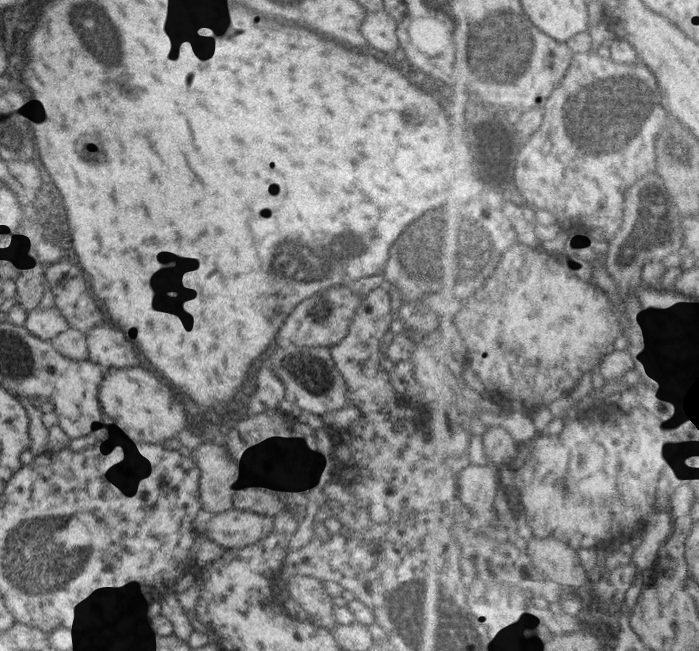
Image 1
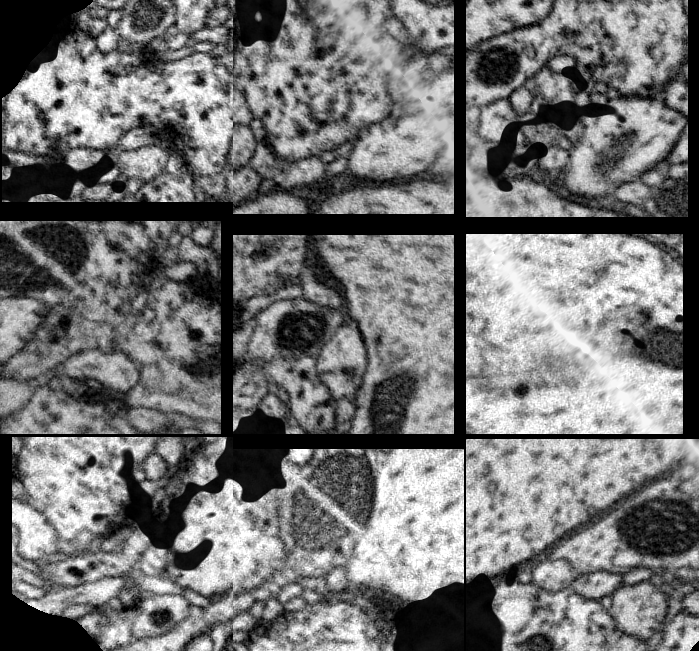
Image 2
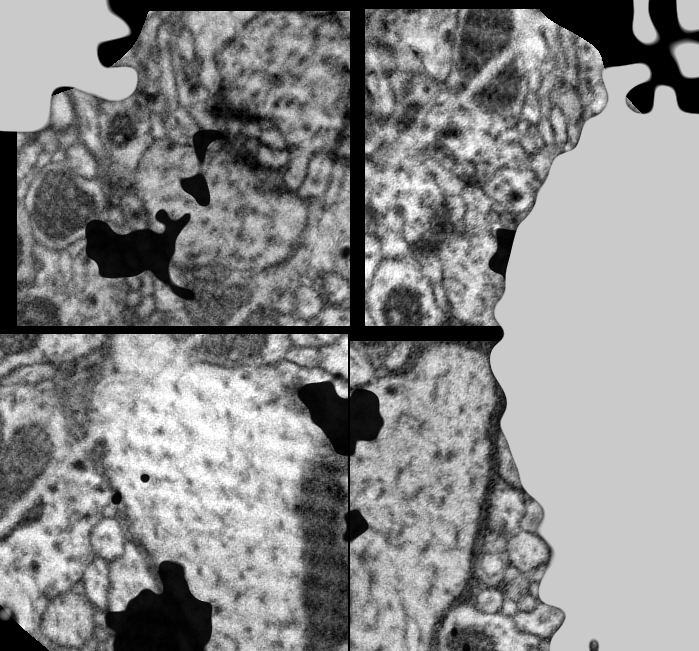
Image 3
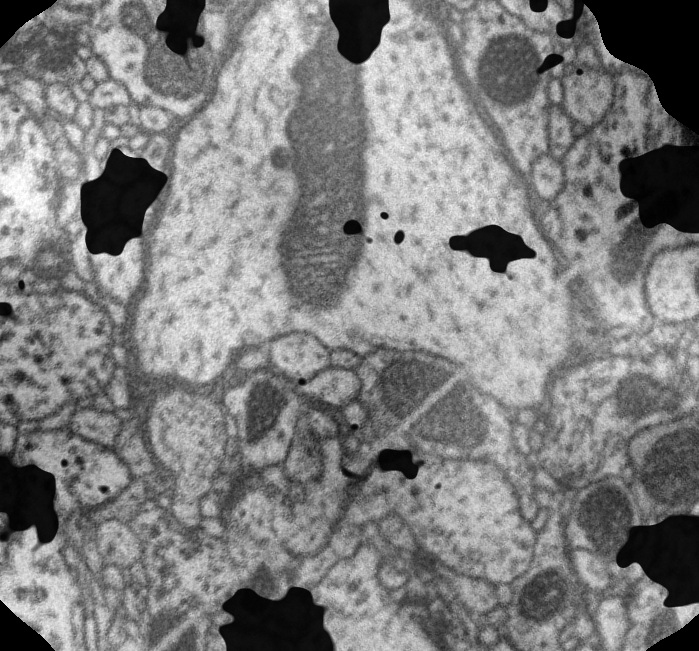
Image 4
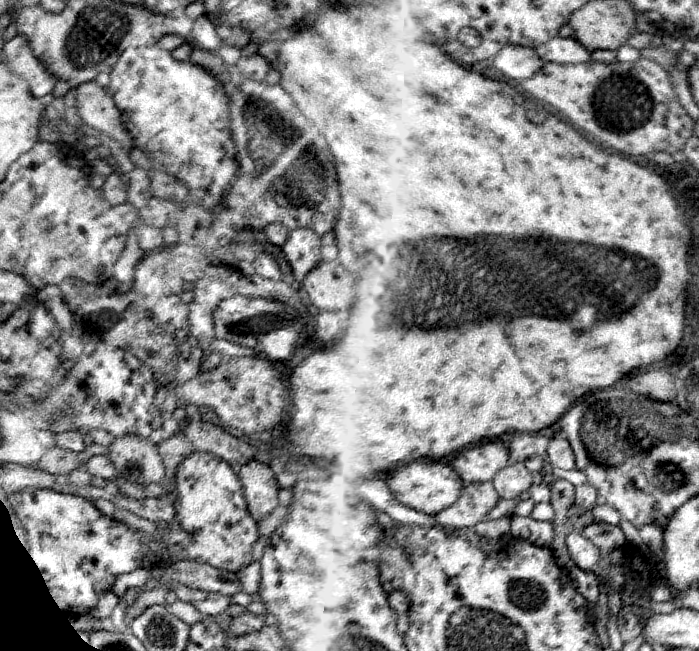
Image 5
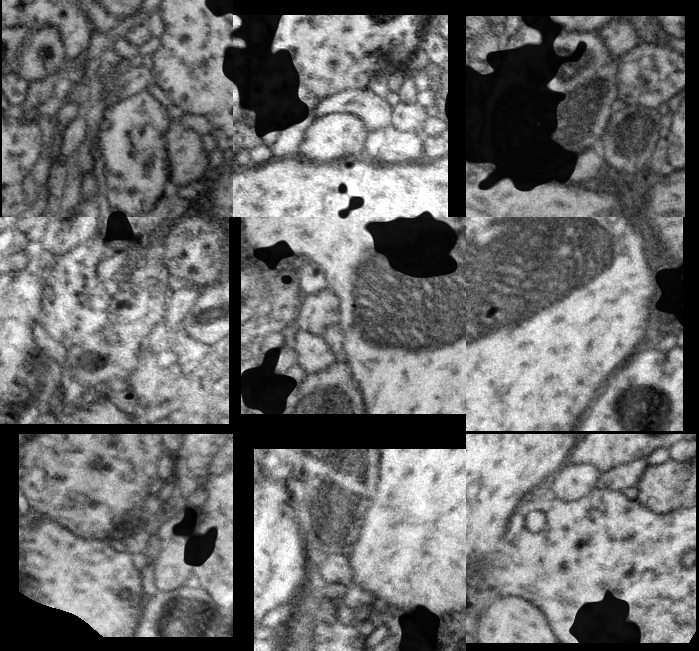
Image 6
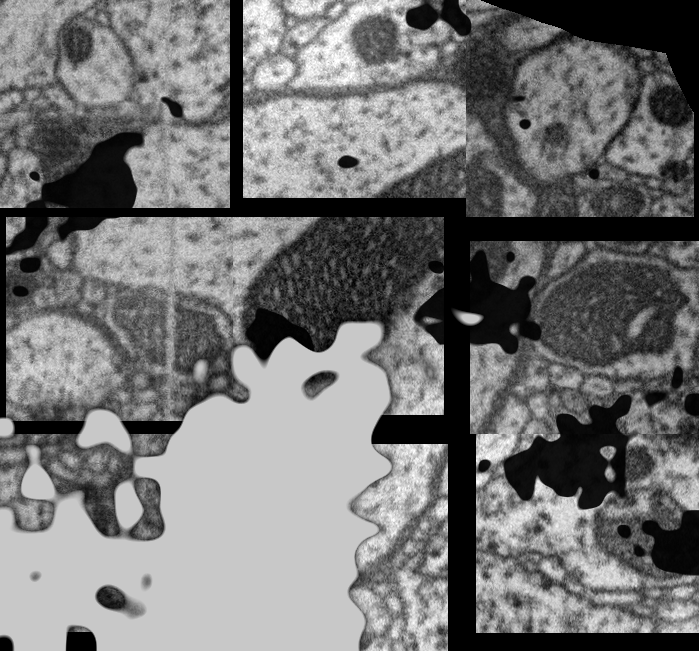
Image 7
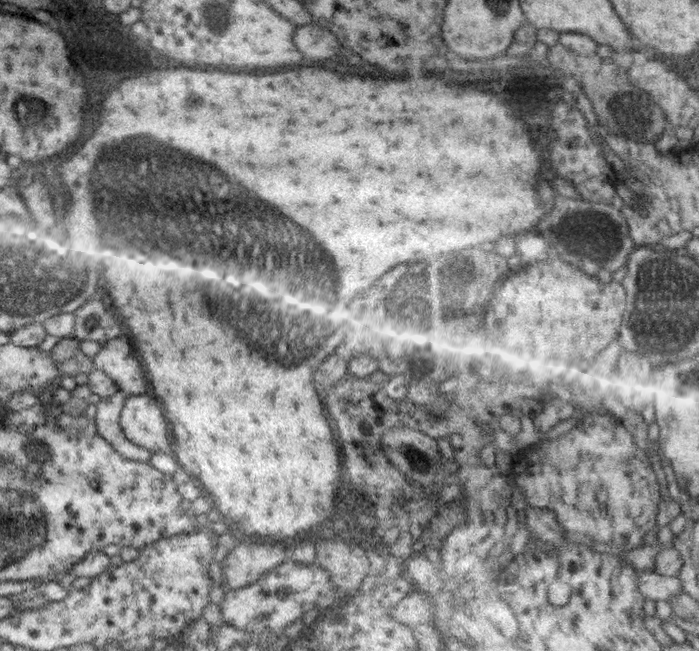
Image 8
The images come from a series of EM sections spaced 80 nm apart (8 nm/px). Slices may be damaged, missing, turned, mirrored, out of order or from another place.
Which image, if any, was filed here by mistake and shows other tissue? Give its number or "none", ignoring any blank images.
none

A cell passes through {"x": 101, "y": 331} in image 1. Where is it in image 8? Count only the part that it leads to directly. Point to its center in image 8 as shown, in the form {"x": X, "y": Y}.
{"x": 115, "y": 357}

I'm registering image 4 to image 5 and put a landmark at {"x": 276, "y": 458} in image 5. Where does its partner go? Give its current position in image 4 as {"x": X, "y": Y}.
{"x": 127, "y": 407}

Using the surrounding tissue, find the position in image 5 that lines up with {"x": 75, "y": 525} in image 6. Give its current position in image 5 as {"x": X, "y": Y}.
{"x": 14, "y": 176}

